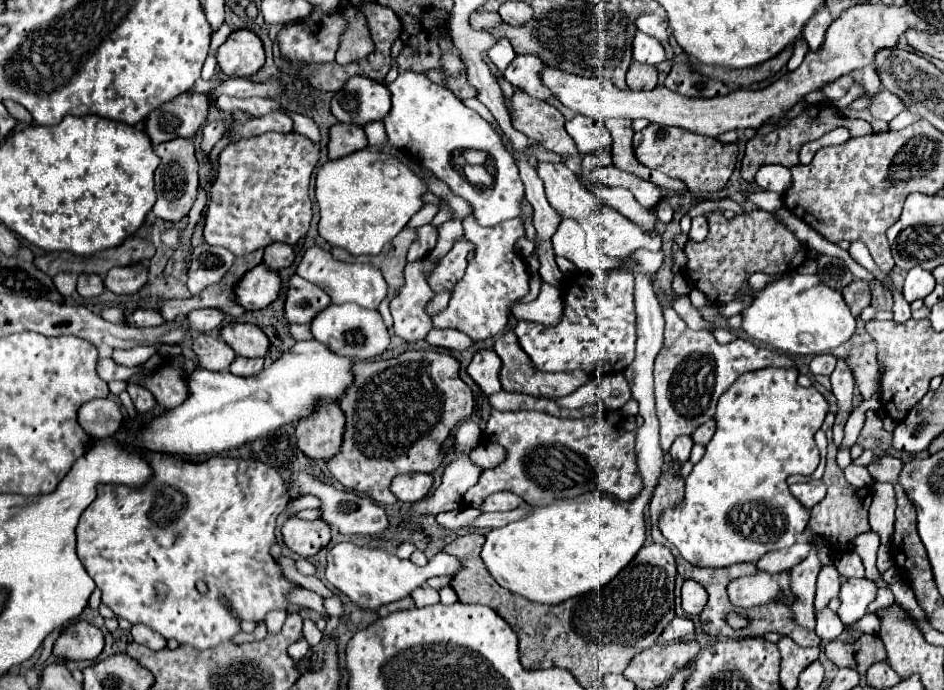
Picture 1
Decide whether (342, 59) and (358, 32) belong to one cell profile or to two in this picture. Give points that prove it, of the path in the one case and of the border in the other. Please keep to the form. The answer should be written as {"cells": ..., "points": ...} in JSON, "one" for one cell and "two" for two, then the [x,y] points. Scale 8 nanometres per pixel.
{"cells":"one","points":[[348,46]]}

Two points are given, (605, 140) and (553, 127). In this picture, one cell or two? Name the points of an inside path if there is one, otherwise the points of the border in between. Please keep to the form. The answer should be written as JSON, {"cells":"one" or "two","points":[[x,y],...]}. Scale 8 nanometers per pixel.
{"cells":"two","points":[[566,121],[566,123],[564,124],[564,128],[566,129],[566,132],[573,138],[574,144],[576,145],[579,155]]}

